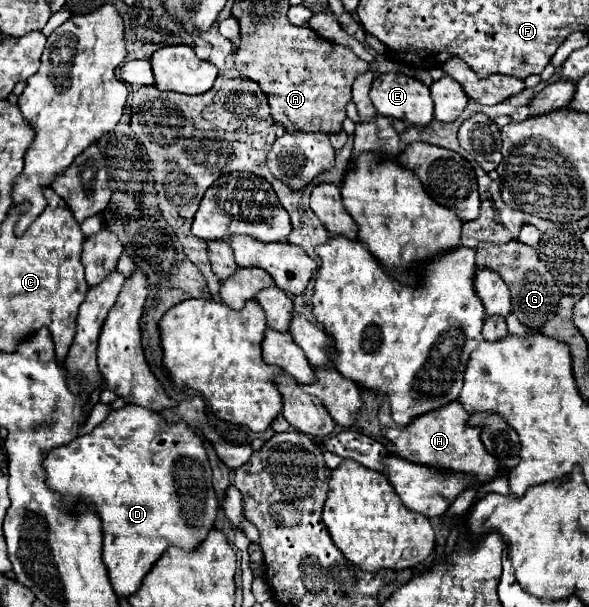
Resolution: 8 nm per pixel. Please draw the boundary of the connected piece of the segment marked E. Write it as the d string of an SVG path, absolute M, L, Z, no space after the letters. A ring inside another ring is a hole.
M382 73L374 79L370 99L380 115L396 117L412 125L428 125L434 119L430 87L404 73Z

